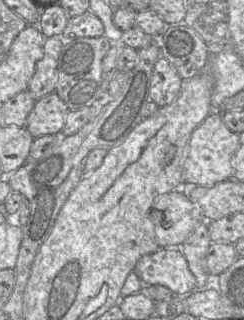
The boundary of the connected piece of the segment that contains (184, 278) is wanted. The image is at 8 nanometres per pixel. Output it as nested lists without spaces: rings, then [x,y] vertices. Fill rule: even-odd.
[[[160,248],[142,256],[134,272],[144,283],[164,286],[176,295],[190,295],[196,287],[185,256],[176,250]]]

